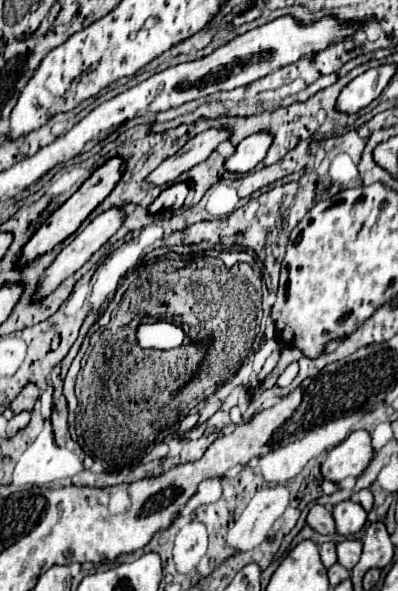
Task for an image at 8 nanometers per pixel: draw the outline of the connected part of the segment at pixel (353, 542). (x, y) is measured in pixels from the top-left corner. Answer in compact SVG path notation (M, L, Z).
M346 539L338 543L338 563L348 571L358 563L362 555L362 543L358 539Z

